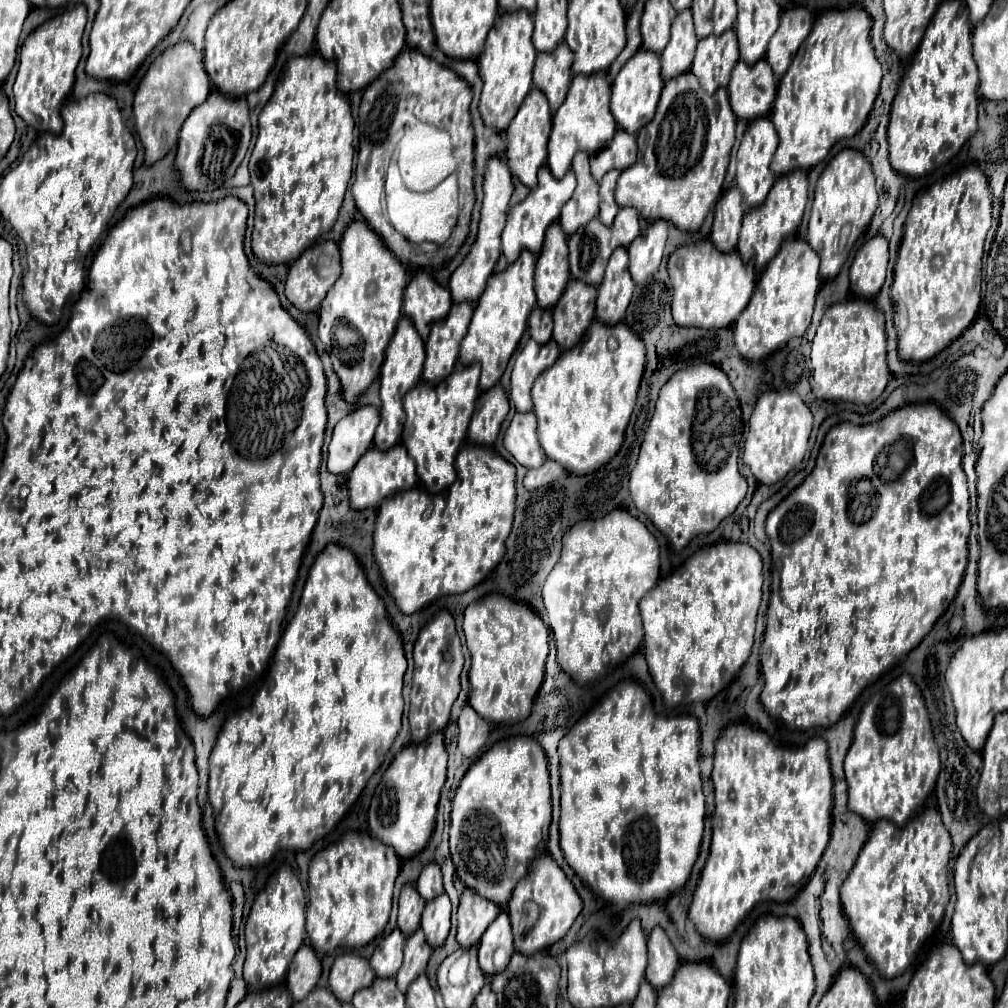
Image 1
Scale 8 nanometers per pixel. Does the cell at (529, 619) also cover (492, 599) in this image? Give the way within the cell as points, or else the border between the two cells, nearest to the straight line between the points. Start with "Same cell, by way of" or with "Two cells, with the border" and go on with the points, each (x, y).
Same cell, by way of (528, 618)

